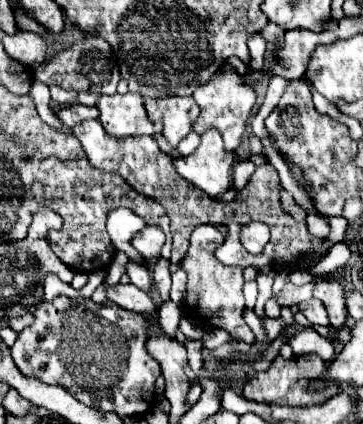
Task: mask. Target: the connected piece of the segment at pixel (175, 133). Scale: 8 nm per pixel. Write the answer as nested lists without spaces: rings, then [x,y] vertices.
[[[159,98],[159,100],[145,100],[145,108],[149,118],[163,120],[163,136],[175,148],[183,136],[191,132],[193,120],[199,116],[199,106],[195,100],[189,98]]]

